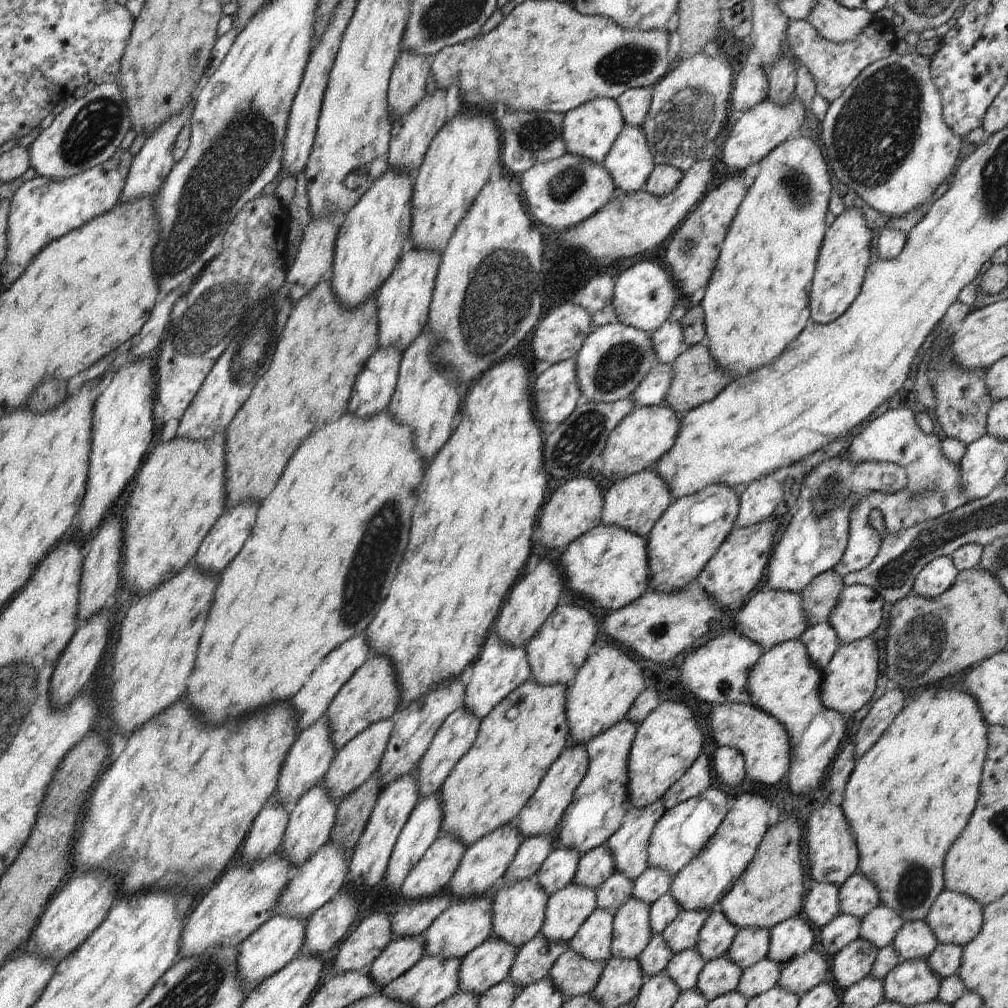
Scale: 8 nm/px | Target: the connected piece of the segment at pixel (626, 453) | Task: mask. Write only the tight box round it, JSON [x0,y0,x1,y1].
[600,404,680,482]

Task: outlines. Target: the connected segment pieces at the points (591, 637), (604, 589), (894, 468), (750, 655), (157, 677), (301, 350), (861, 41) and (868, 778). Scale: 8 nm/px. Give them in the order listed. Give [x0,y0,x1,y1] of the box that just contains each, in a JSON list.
[[525,605,599,685],[559,525,648,611],[763,456,907,593],[678,631,764,704],[110,560,218,736],[225,271,379,509],[785,18,898,103],[839,685,989,921]]

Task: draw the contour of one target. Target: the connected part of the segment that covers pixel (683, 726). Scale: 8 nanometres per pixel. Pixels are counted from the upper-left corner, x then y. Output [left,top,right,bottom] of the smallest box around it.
[627,702,704,809]

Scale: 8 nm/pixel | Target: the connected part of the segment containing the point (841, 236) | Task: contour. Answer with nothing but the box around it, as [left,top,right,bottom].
[809,210,872,325]

